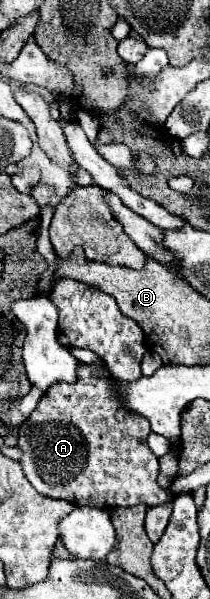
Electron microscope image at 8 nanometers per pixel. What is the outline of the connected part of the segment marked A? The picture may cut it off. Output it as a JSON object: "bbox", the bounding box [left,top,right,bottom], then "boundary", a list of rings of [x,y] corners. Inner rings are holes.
{"bbox":[17,365,173,509],"boundary":[[[83,365],[75,385],[59,383],[47,389],[31,417],[19,427],[17,447],[23,451],[21,467],[31,485],[45,497],[65,499],[79,507],[99,509],[133,507],[139,503],[153,507],[173,501],[173,495],[157,485],[159,459],[147,445],[147,435],[151,433],[147,419],[127,413],[127,409],[123,409],[123,401],[119,401],[119,391],[113,385],[115,379],[109,377],[105,367]]]}

